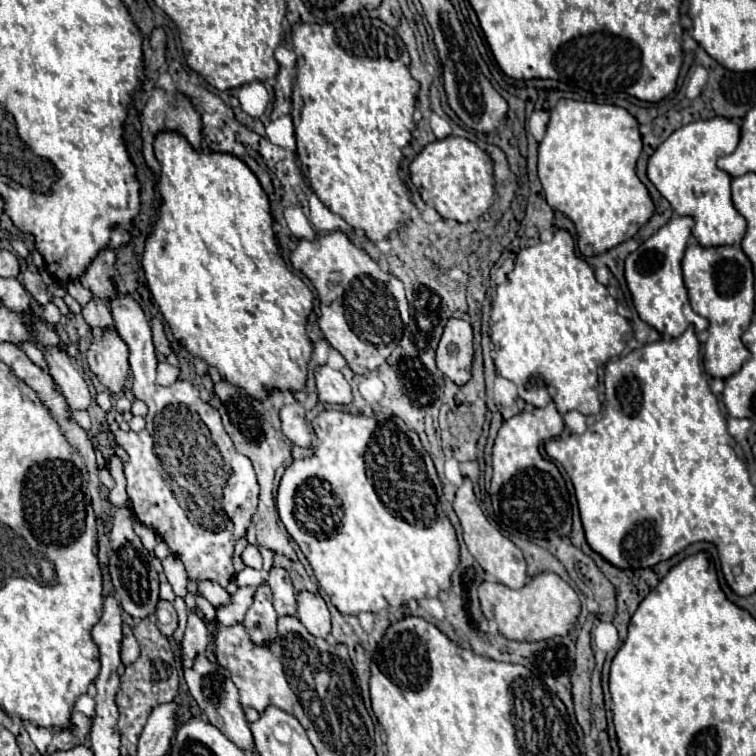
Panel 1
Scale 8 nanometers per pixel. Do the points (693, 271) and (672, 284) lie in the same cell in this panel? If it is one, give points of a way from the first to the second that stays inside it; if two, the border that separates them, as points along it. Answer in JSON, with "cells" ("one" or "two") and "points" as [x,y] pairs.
{"cells":"two","points":[[689,244],[681,261],[683,281],[692,310],[706,318],[709,322],[705,333]]}

